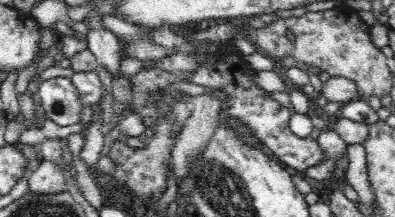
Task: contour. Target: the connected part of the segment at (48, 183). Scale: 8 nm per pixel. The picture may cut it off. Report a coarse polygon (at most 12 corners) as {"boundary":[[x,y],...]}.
{"boundary":[[43,161],[28,175],[32,193],[66,191],[60,166]]}

